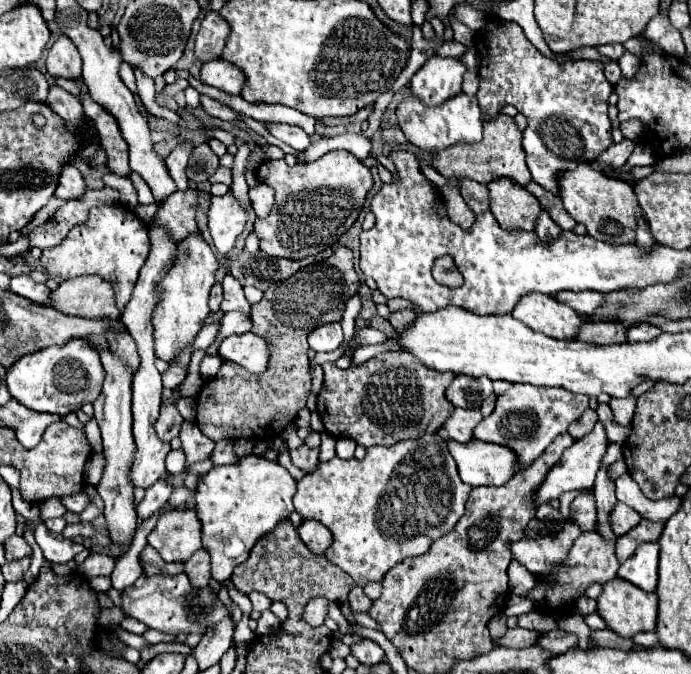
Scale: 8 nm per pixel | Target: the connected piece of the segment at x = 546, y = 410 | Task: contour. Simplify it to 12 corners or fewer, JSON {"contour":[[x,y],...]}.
{"contour":[[512,384],[474,436],[506,446],[514,474],[582,416],[588,398]]}

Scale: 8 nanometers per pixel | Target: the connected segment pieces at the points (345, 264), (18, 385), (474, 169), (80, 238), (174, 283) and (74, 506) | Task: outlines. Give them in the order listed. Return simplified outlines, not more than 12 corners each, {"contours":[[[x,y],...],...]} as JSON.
{"contours":[[[350,248],[252,306],[270,368],[224,361],[196,396],[210,440],[276,440],[306,408],[306,336],[360,288]],[[88,338],[22,356],[12,398],[66,416],[94,402],[104,368]],[[500,114],[482,144],[430,156],[446,178],[526,186],[522,130]],[[120,204],[42,252],[52,276],[96,274],[122,310],[148,258],[146,224]],[[200,234],[178,244],[152,318],[172,362],[202,330],[220,264]],[[86,492],[62,496],[60,502],[68,512],[82,512],[90,498]]]}

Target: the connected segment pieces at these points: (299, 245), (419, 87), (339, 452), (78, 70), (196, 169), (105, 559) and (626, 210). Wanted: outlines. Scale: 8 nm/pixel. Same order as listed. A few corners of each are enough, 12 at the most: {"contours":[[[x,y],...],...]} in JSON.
{"contours":[[[346,150],[256,170],[276,190],[254,222],[290,260],[334,246],[374,184]],[[430,56],[412,76],[412,94],[440,106],[460,92],[466,66]],[[349,438],[336,441],[336,455],[354,457],[356,442]],[[60,36],[48,52],[52,78],[78,80],[82,58],[70,38]],[[208,144],[194,148],[186,166],[192,182],[206,182],[218,168]],[[90,554],[78,572],[84,578],[110,576],[114,558]],[[580,164],[562,172],[566,212],[606,244],[646,220],[632,184]]]}

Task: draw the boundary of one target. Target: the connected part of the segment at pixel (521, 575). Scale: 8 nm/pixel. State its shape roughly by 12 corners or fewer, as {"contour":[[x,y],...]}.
{"contour":[[518,560],[510,562],[510,592],[526,596],[536,586]]}

